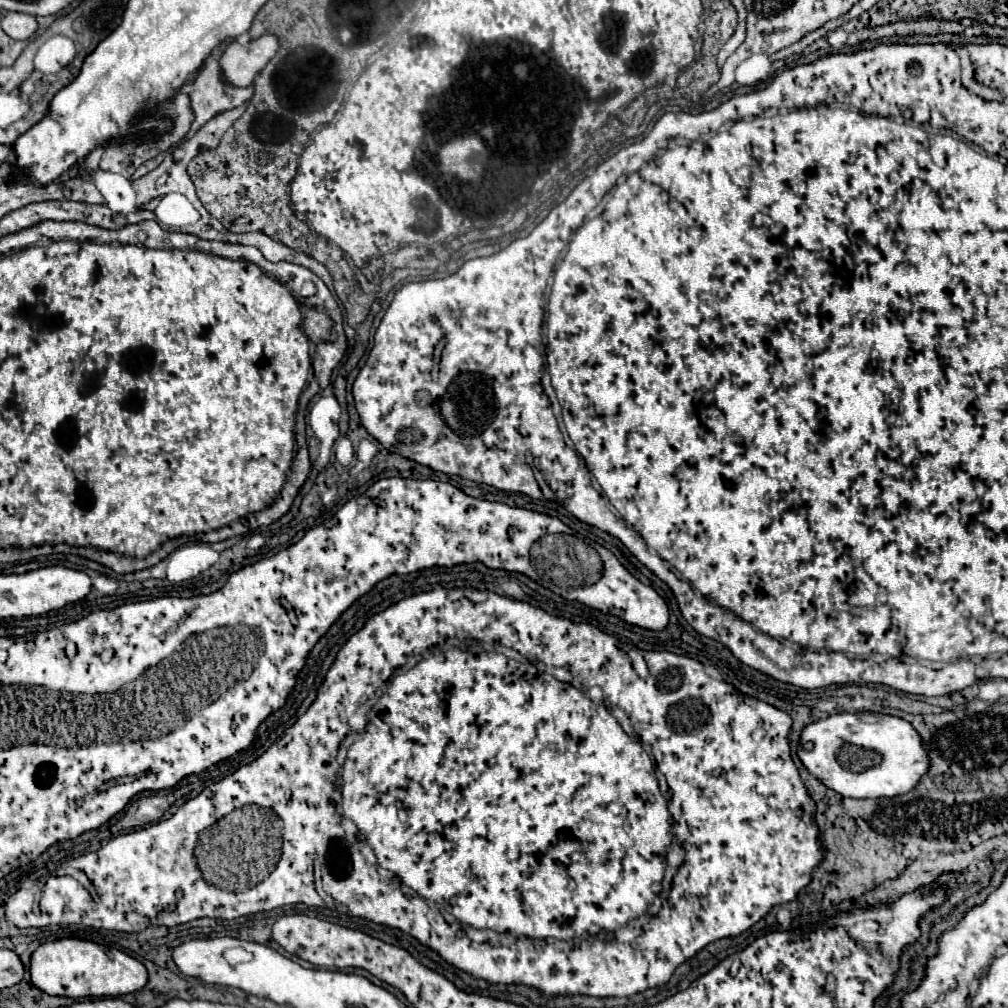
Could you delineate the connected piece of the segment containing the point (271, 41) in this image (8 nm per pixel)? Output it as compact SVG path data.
M266 33L258 39L250 39L246 45L232 41L220 57L224 79L236 87L248 87L262 67L276 55L278 37Z

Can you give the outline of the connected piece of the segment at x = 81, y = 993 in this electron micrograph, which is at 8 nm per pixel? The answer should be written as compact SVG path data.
M58 939L42 943L30 961L32 983L48 995L64 997L118 997L134 993L148 983L146 967L128 953L84 939Z

